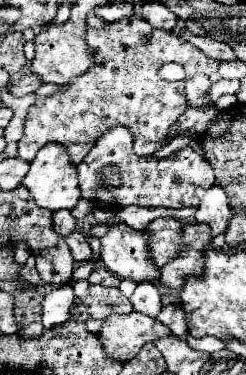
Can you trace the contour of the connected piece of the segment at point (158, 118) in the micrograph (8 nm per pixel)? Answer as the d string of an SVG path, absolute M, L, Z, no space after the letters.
M123 17L115 23L111 23L105 29L89 29L87 31L87 45L95 53L95 65L87 69L81 77L71 81L69 85L61 87L61 93L53 97L37 97L35 105L29 107L27 119L25 119L25 133L19 139L19 157L25 161L33 161L37 151L51 143L63 143L69 153L71 161L79 165L83 157L93 149L95 141L111 127L125 125L131 129L135 137L135 151L137 155L153 155L159 149L163 149L169 143L169 129L177 123L177 119L187 109L185 99L185 81L165 81L159 75L159 69L165 63L179 63L189 73L213 73L219 69L219 61L209 59L201 49L195 49L195 45L175 37L172 32L153 29L145 19L141 17Z

